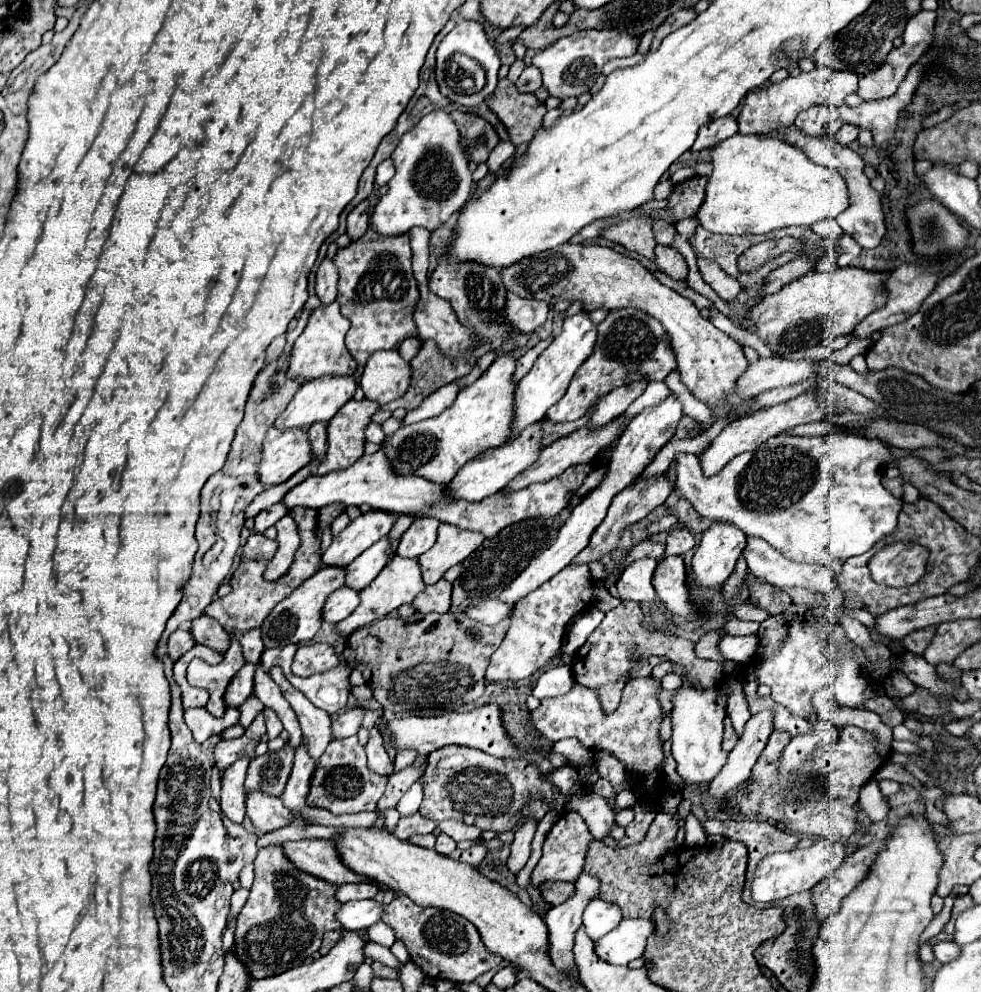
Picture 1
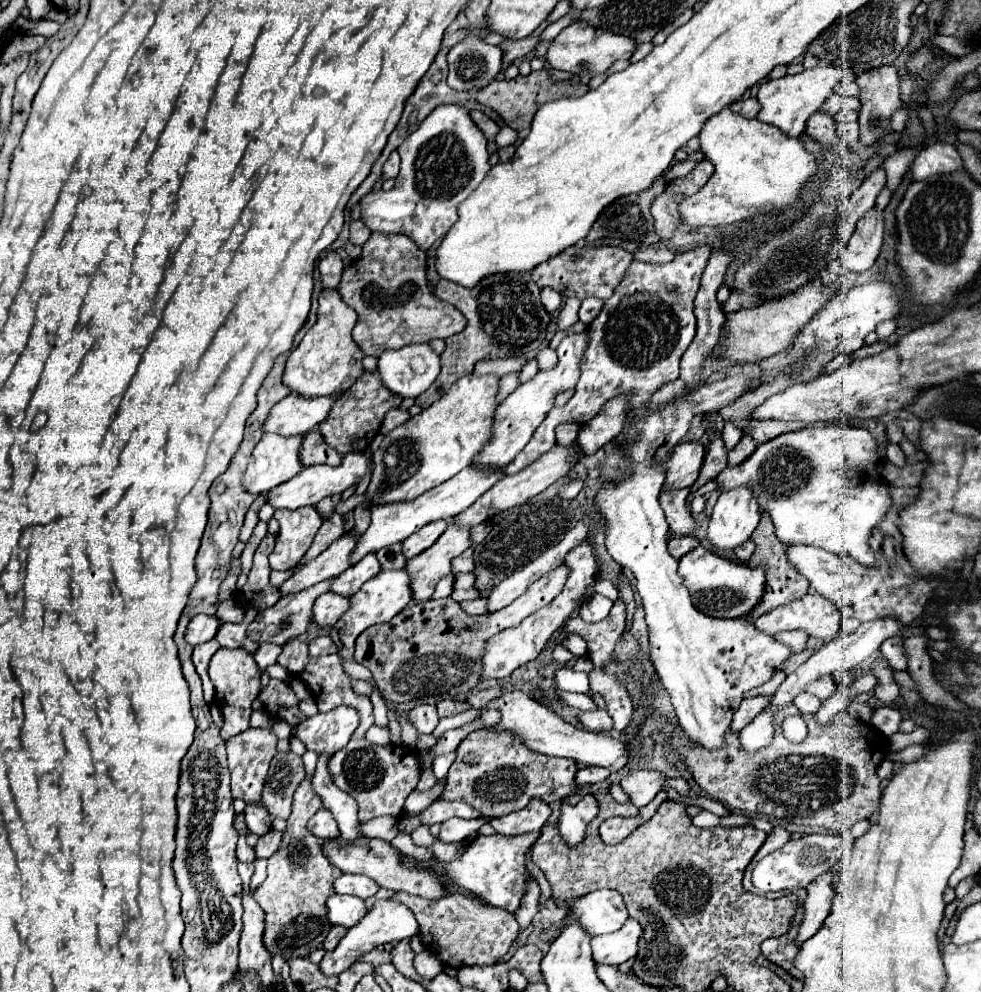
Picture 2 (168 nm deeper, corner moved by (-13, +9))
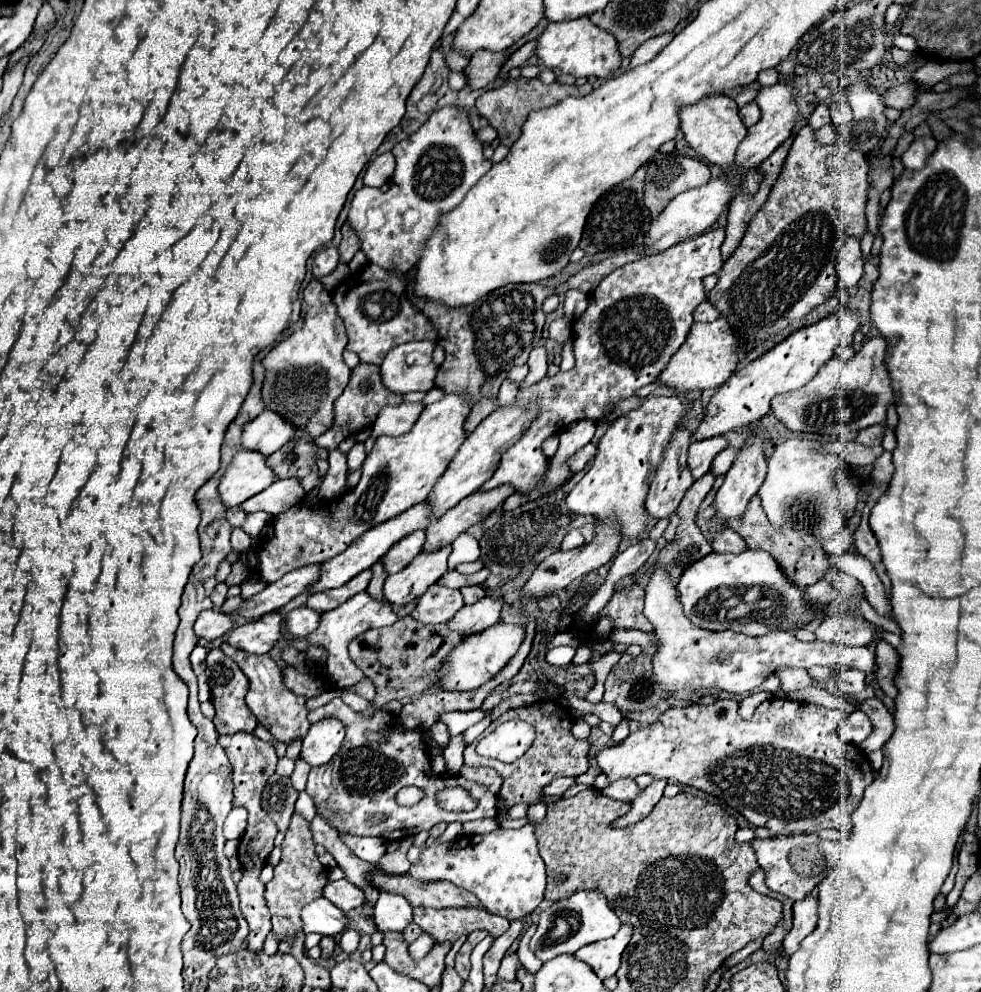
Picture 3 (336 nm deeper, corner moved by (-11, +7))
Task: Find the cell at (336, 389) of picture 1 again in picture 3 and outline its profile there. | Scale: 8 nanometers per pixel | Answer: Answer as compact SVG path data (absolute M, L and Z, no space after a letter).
M264 410L258 414L258 418L250 420L242 430L242 448L246 450L260 450L260 454L268 456L284 446L298 430L284 422L276 412Z

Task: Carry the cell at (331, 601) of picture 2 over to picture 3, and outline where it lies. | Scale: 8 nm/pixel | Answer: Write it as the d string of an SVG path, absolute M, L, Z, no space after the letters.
M306 606L290 610L284 616L284 630L292 634L294 638L306 638L312 630L316 630L320 620L320 614L314 610L308 610Z

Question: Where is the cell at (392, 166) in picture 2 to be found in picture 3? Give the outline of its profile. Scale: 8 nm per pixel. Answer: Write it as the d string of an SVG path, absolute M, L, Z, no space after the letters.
M392 152L376 156L376 160L372 160L372 164L368 166L368 170L364 174L364 186L380 188L384 182L390 180L394 166L396 166L396 160L394 160Z

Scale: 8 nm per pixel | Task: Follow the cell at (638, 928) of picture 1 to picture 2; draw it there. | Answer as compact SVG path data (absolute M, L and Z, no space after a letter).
M628 918L618 932L592 938L594 960L600 964L622 964L634 958L638 954L640 936L642 936L640 922Z

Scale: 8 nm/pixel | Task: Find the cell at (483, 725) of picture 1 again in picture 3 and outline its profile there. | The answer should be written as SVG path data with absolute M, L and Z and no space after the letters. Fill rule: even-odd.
M768 698L764 700L756 710L754 710L754 716L750 720L744 720L740 718L738 714L738 702L736 700L718 700L710 706L684 706L684 708L668 708L654 724L630 734L622 744L614 744L610 748L604 748L598 752L596 760L602 768L602 772L608 776L610 782L614 780L620 780L620 778L636 778L638 774L650 774L654 778L668 778L668 780L674 780L682 786L692 786L696 790L702 790L702 792L708 792L712 796L716 796L718 800L726 802L728 806L732 806L734 810L738 810L752 826L756 828L768 828L772 836L782 836L782 834L802 834L802 832L816 832L816 830L822 830L822 828L834 828L834 830L844 830L844 832L850 832L852 830L852 822L850 822L850 814L856 810L856 806L860 804L862 800L862 794L864 794L864 788L874 780L874 770L870 768L868 764L868 758L866 754L862 756L860 750L854 746L854 744L846 744L836 728L838 728L838 722L846 718L846 712L844 710L830 710L830 708L824 708L824 706L816 706L816 704L808 704L808 702L796 702L796 700L788 700L788 698ZM778 728L788 728L788 734L780 734Z

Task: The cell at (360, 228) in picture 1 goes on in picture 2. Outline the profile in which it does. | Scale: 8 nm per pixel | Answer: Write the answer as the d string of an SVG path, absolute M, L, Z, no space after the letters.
M360 204L352 206L352 224L350 224L350 242L358 244L358 246L364 246L366 240L370 238L370 230L366 228L366 224L362 222L362 216L360 216Z

